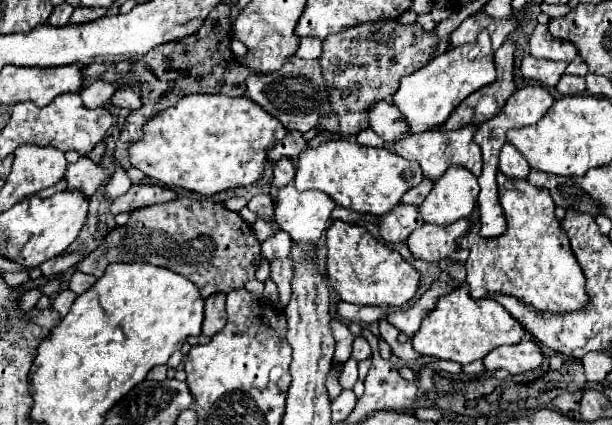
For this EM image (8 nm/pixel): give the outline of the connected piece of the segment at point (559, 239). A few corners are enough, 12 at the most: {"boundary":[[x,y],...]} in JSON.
{"boundary":[[498,173],[508,229],[478,235],[466,281],[538,311],[588,305],[582,269],[554,201]]}

